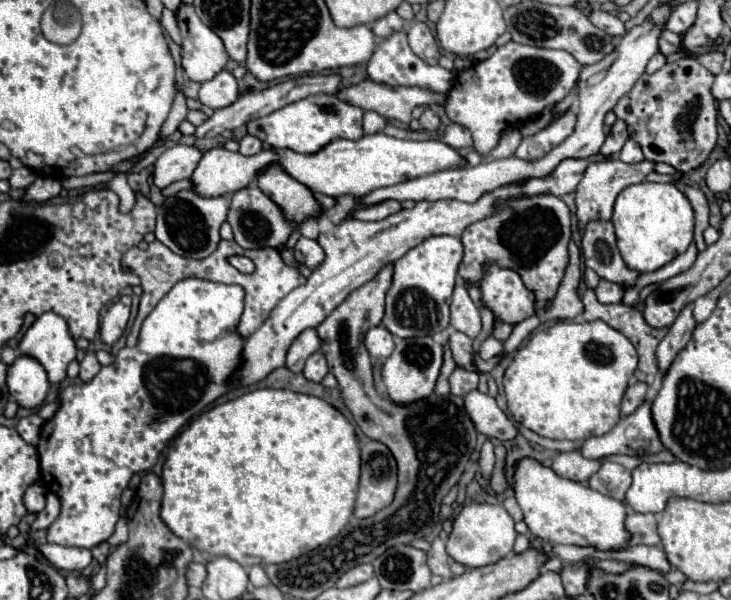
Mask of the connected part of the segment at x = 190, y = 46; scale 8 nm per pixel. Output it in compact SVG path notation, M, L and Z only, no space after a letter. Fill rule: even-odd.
M180 4L176 20L182 36L182 68L194 82L208 82L228 62L224 44L216 32L212 32L194 12L192 4Z

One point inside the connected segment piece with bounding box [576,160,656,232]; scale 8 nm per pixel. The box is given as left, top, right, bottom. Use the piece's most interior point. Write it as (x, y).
(603, 181)

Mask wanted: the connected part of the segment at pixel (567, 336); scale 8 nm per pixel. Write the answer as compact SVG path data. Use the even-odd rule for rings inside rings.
M604 320L594 322L558 322L554 326L538 328L526 344L514 354L504 374L504 394L508 410L524 428L554 440L584 440L590 436L604 436L620 420L620 402L628 380L638 366L638 354L632 342Z

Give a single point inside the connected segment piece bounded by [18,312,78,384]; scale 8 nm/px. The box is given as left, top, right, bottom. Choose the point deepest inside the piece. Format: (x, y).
(48, 340)

